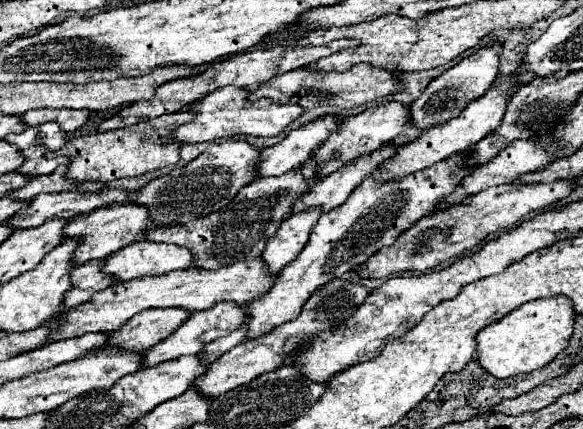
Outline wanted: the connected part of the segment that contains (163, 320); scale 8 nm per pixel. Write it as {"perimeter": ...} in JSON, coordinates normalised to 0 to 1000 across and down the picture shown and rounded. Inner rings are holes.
{"perimeter":[[[314,718],[242,727],[238,737],[218,746],[218,755],[211,755],[201,774],[184,779],[180,811],[225,811],[232,821],[256,816],[273,793],[283,793],[293,774],[300,774],[321,741],[324,727]]]}

